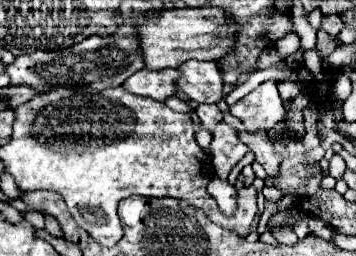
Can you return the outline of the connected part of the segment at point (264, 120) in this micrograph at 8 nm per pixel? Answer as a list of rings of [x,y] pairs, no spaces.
[[[263,82],[241,102],[231,106],[231,114],[237,116],[249,132],[269,132],[275,124],[287,120],[287,110],[279,98],[275,82]]]

